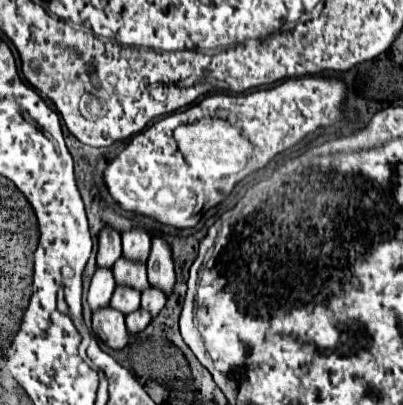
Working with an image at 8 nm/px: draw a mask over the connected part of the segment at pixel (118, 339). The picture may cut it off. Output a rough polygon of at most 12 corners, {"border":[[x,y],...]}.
{"border":[[93,312],[93,334],[113,350],[129,342],[125,316]]}

